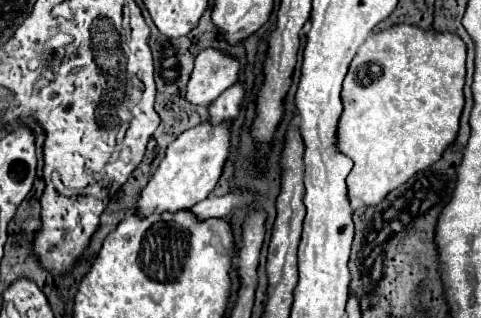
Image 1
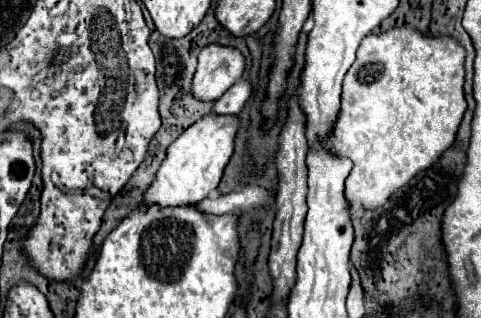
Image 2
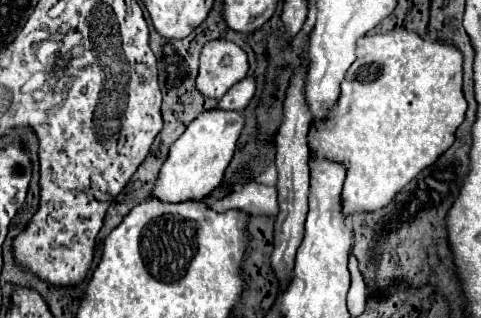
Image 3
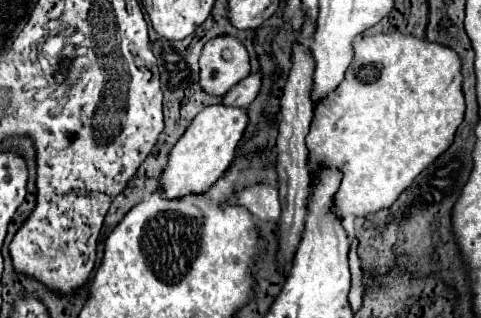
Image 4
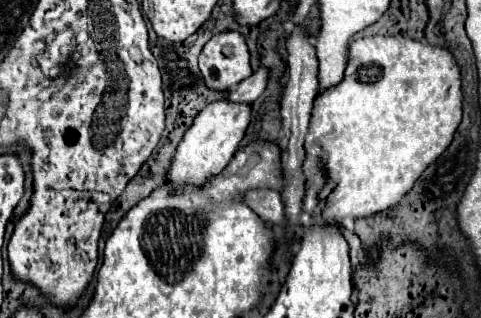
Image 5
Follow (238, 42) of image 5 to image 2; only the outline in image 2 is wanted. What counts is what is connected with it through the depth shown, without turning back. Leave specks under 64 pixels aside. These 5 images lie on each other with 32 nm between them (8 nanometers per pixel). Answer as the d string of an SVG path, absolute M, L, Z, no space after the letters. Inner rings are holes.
M210 44L198 54L190 94L200 102L218 100L232 84L242 78L244 58L238 50Z

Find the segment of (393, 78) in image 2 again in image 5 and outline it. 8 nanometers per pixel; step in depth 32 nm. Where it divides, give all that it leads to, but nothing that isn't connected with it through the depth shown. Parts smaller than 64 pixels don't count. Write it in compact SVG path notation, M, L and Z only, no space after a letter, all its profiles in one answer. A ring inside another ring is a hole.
M400 34L394 36L376 36L376 38L358 38L352 42L350 46L350 62L348 68L344 72L344 80L330 88L328 92L320 94L314 100L314 110L312 110L312 120L310 120L310 130L306 134L306 160L304 160L304 172L306 172L306 198L304 198L304 210L306 212L314 212L316 210L316 194L320 190L320 186L324 184L326 172L336 178L338 186L336 190L328 196L328 200L324 202L322 208L322 218L324 220L334 220L334 222L342 222L344 218L362 218L362 216L372 216L380 210L386 210L390 206L394 206L406 192L408 188L412 188L412 184L416 182L416 178L448 148L448 144L454 138L454 132L462 120L462 92L460 92L460 68L456 64L456 60L452 60L452 52L448 52L446 48L440 46L432 46L432 44L424 44L420 40L412 40Z

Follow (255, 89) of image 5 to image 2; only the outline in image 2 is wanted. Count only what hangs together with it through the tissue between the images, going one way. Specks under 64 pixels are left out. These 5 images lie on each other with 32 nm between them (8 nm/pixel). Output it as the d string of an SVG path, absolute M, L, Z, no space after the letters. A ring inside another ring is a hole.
M238 80L232 88L228 88L228 92L224 92L224 96L220 96L214 106L212 106L212 114L224 116L224 114L240 114L242 106L246 104L246 100L250 98L250 82L248 80Z

